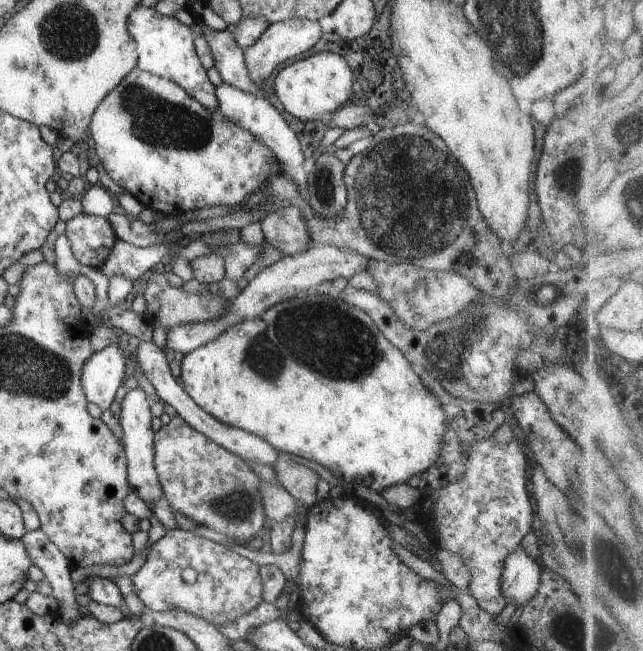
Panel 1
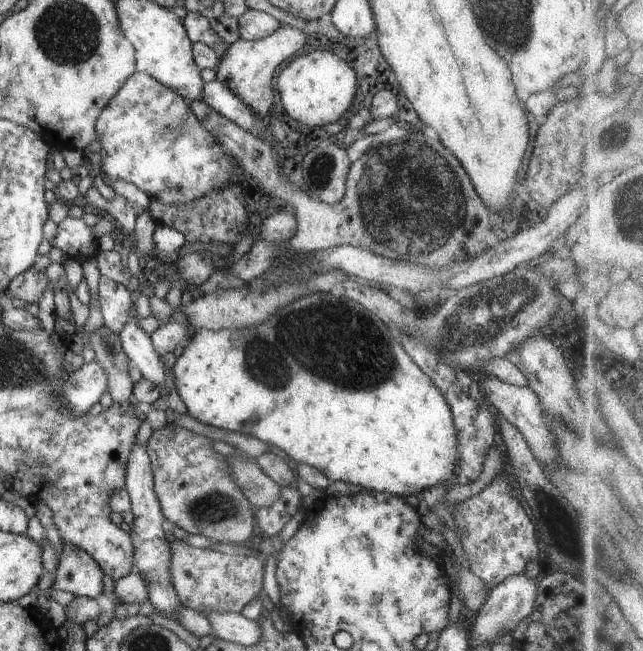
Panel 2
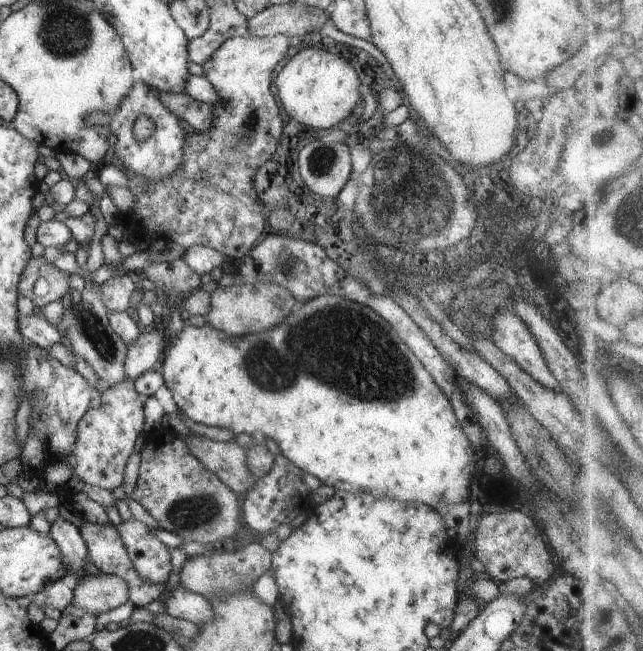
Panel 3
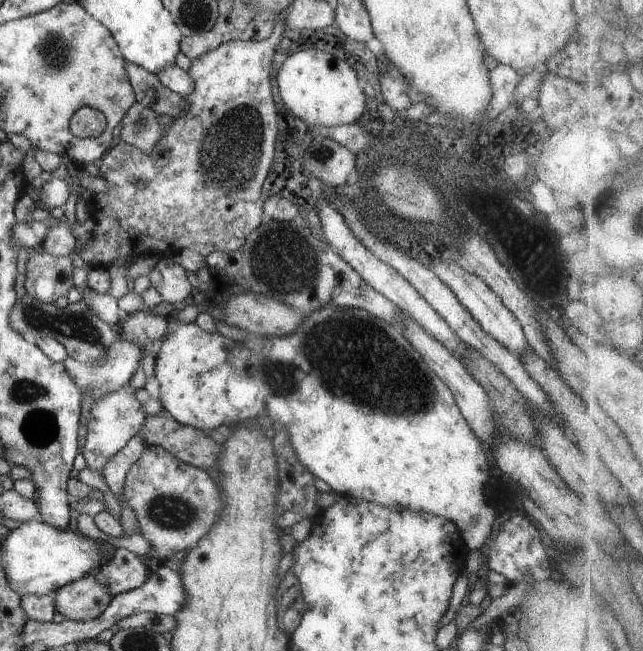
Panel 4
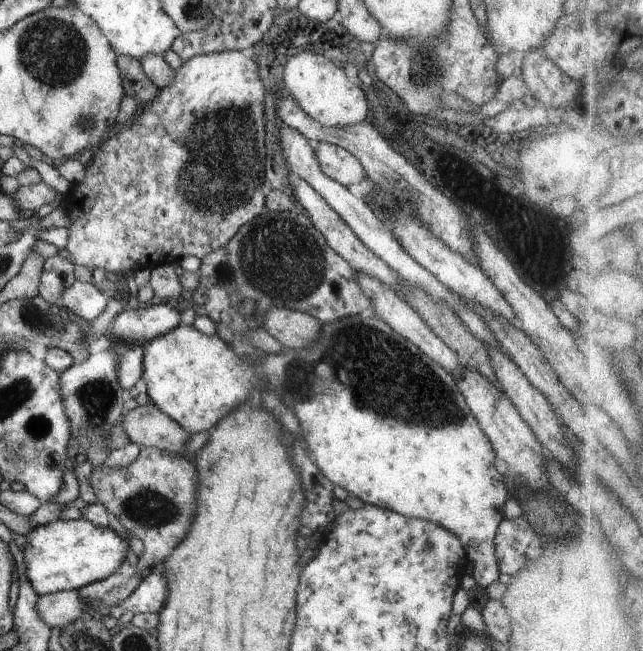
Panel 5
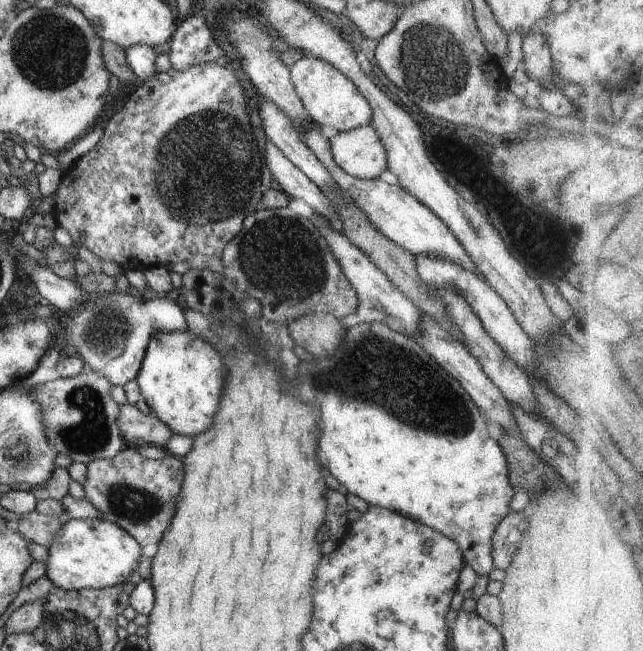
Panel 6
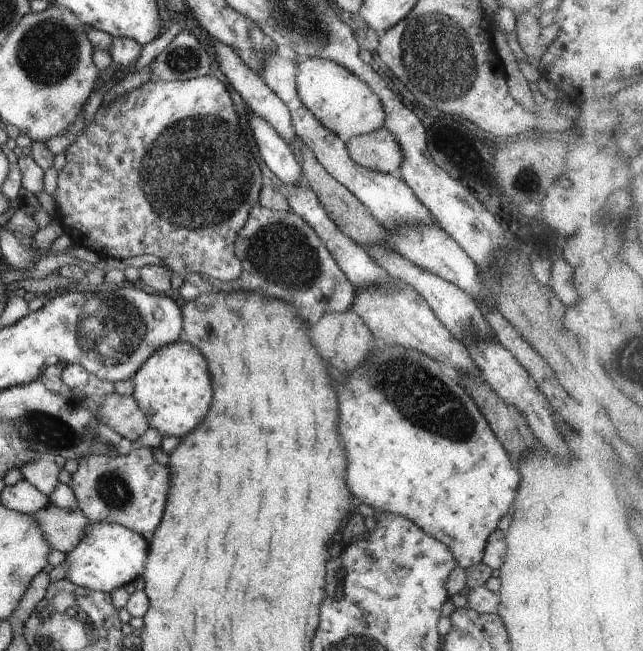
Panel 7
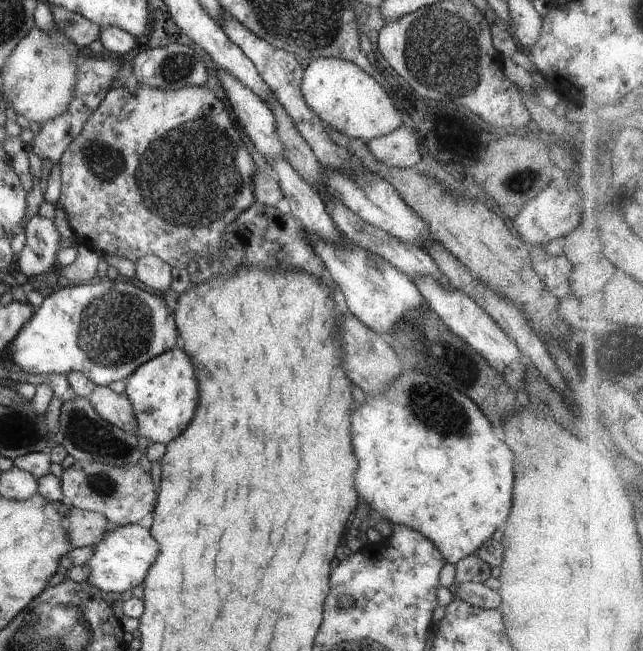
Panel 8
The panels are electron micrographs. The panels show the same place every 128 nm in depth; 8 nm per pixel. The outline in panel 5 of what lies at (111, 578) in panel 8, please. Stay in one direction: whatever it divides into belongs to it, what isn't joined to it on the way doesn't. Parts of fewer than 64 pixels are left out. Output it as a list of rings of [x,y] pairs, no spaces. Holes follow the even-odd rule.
[[[58,519],[44,526],[35,526],[25,536],[24,553],[27,582],[40,597],[59,591],[80,591],[89,583],[109,578],[126,560],[129,538],[121,538],[112,528],[101,528],[80,520]]]

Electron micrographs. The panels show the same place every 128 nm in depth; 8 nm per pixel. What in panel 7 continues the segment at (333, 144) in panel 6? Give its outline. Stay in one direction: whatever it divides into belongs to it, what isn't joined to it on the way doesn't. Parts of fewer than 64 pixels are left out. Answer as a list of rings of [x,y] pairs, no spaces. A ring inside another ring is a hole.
[[[385,127],[348,138],[345,142],[347,154],[356,165],[402,179],[403,155],[400,146]]]

